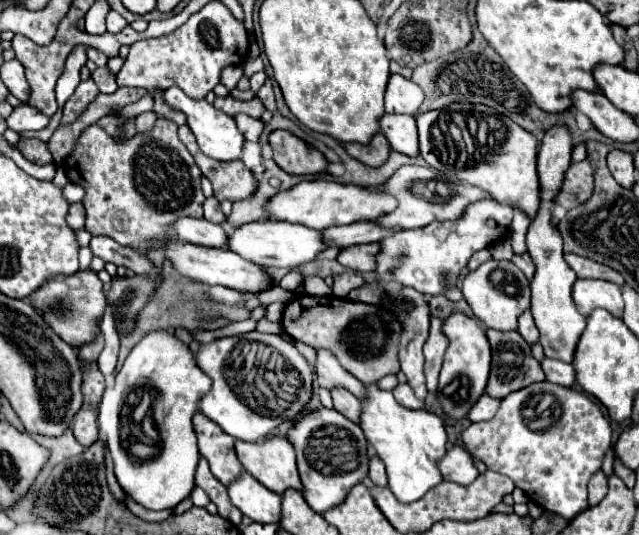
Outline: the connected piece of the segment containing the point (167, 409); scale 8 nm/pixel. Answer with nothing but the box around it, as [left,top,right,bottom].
[98,331,212,511]

